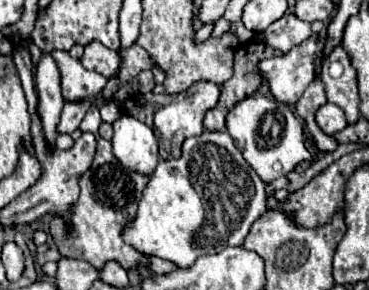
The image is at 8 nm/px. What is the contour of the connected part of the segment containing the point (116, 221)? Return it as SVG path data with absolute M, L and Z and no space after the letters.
M102 139L102 145L98 145L96 157L92 167L80 175L80 197L72 205L72 215L68 219L70 229L64 231L64 219L54 215L50 221L50 235L60 251L62 257L70 259L84 259L96 269L100 269L106 261L118 261L124 269L138 267L146 257L134 247L126 245L122 239L122 227L134 219L136 209L138 209L138 199L142 197L142 189L150 181L148 175L136 173L128 167L124 167L114 155L112 155L112 145L110 141Z

